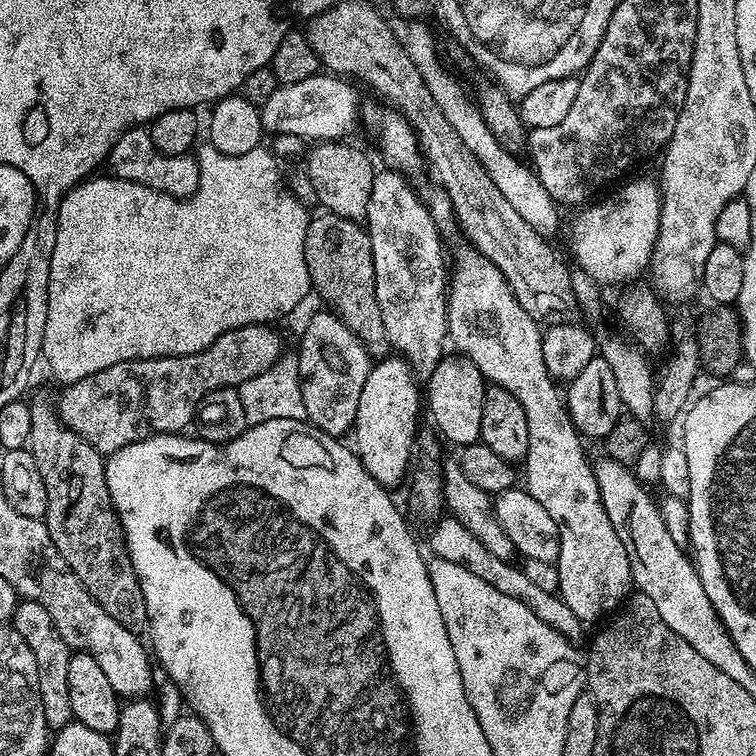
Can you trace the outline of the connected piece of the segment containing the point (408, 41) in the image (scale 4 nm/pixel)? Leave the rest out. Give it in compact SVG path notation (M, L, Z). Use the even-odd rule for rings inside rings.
M424 22L405 24L408 25L402 30L400 28L398 32L400 44L421 72L426 86L429 87L430 93L438 102L438 106L441 107L447 121L454 126L455 133L458 134L471 154L474 154L478 162L482 162L482 166L486 166L486 174L490 174L490 178L494 178L494 186L498 186L500 193L506 197L506 202L510 202L510 206L514 206L515 212L538 235L552 238L552 235L560 228L561 209L556 200L550 198L546 186L542 186L542 182L536 177L536 173L532 171L531 167L525 161L523 164L519 155L506 151L498 142L498 138L494 138L494 134L490 134L490 126L486 126L473 97L471 100L470 97L466 96L459 82L440 65L440 60L436 57L436 40L432 37L431 30L424 25Z

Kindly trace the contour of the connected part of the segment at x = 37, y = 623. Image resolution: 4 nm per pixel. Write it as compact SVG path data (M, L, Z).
M21 599L16 605L10 621L12 627L22 634L26 646L30 646L30 654L34 654L34 662L38 666L38 694L42 698L42 714L46 718L49 729L59 730L73 723L70 710L70 658L73 649L58 634L50 614L36 600Z

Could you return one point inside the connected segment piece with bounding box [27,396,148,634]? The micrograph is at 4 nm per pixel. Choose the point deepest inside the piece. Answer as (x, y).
(82, 522)

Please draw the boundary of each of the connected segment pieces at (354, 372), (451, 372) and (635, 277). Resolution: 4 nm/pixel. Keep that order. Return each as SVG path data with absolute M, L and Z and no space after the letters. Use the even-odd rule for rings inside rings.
M323 311L316 312L309 318L308 325L304 328L304 337L300 340L298 359L302 401L305 403L308 423L320 428L326 434L340 438L343 437L343 432L353 431L358 414L358 398L362 398L362 386L366 386L366 378L370 374L374 360L364 343L352 333L350 326L343 324L335 312Z
M448 354L440 361L440 367L426 381L426 412L432 415L435 431L445 441L457 446L472 444L480 439L482 426L482 402L486 381L478 366L468 356Z
M655 179L631 180L620 186L625 188L617 187L613 196L581 207L572 220L568 244L576 259L575 267L586 270L586 274L601 286L627 286L639 281L643 277L640 275L643 272L645 275L652 263L660 225L660 186Z

